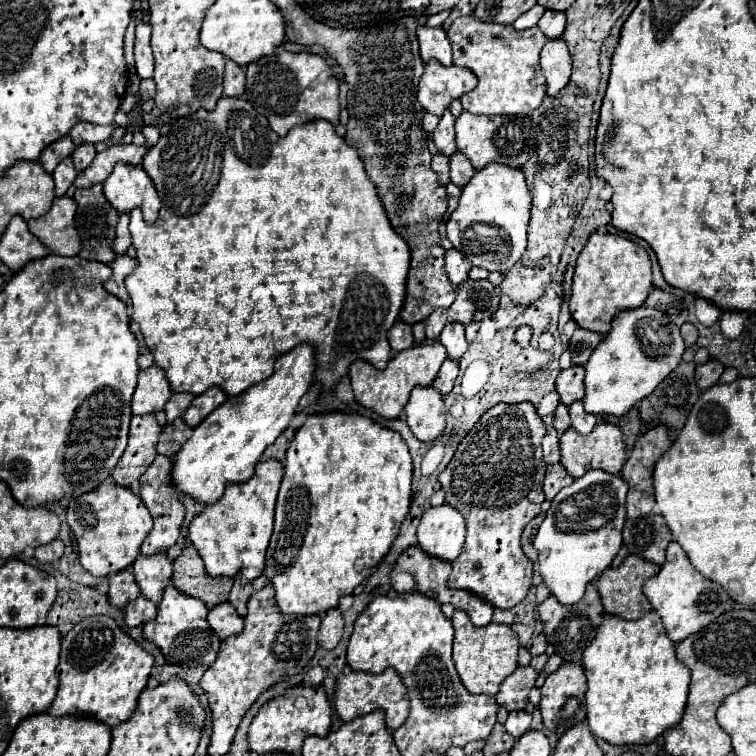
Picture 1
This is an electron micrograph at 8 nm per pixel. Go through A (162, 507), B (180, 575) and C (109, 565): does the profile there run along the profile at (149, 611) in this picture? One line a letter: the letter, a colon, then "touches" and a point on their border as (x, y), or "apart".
A: apart
B: apart
C: apart

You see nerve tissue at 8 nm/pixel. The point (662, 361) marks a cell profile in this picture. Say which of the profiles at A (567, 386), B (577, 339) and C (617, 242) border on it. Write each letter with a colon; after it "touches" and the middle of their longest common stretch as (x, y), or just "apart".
A: touches (583, 383)
B: touches (593, 349)
C: touches (618, 312)

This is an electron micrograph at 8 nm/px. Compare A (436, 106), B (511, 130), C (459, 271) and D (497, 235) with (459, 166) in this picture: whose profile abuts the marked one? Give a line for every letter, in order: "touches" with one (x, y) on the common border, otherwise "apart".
A: apart
B: touches (467, 159)
C: apart
D: touches (469, 179)

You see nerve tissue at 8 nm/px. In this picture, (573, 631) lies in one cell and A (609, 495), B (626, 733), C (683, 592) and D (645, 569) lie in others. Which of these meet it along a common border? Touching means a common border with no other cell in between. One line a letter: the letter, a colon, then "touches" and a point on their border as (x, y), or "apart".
A: touches (574, 602)
B: touches (592, 638)
C: apart
D: touches (599, 596)

